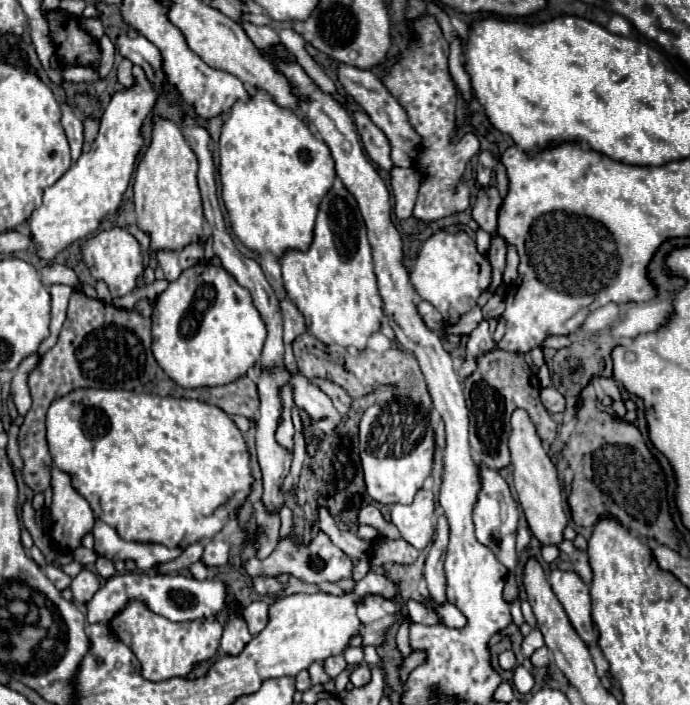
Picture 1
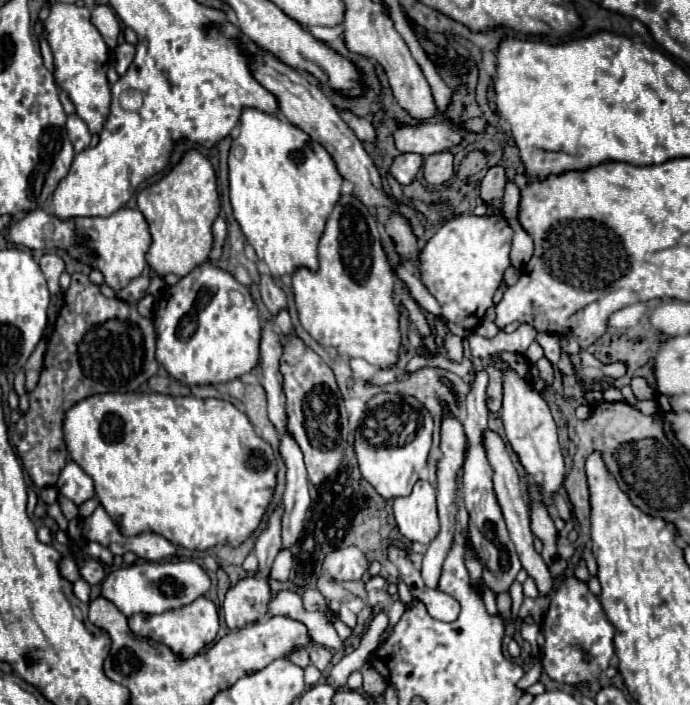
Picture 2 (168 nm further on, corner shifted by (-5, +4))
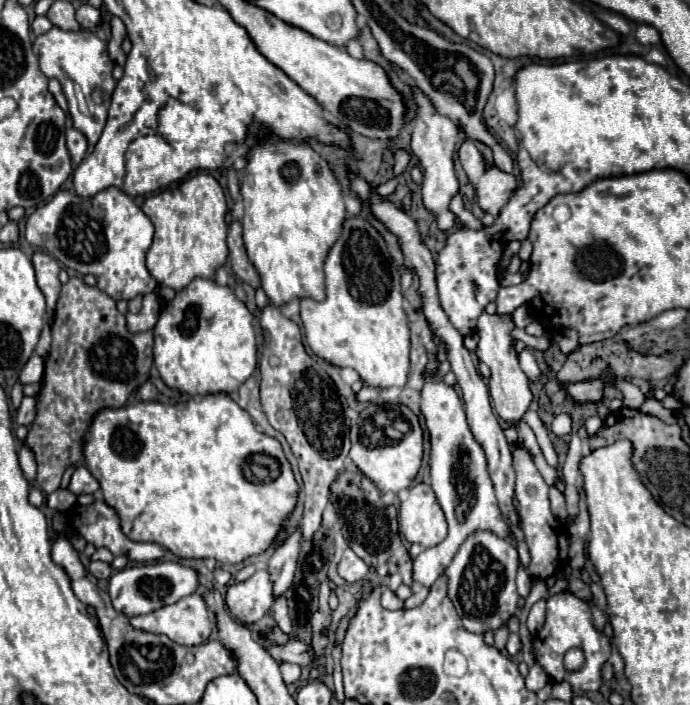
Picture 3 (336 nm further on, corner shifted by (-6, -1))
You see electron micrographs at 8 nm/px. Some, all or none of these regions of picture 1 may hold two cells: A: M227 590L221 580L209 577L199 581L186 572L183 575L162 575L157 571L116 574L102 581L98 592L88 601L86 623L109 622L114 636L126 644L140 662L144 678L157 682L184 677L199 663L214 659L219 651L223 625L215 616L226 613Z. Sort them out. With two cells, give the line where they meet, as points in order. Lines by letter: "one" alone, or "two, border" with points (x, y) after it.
A: two, border (214, 618), (172, 621), (153, 612), (141, 600), (135, 599), (130, 600), (109, 622)

